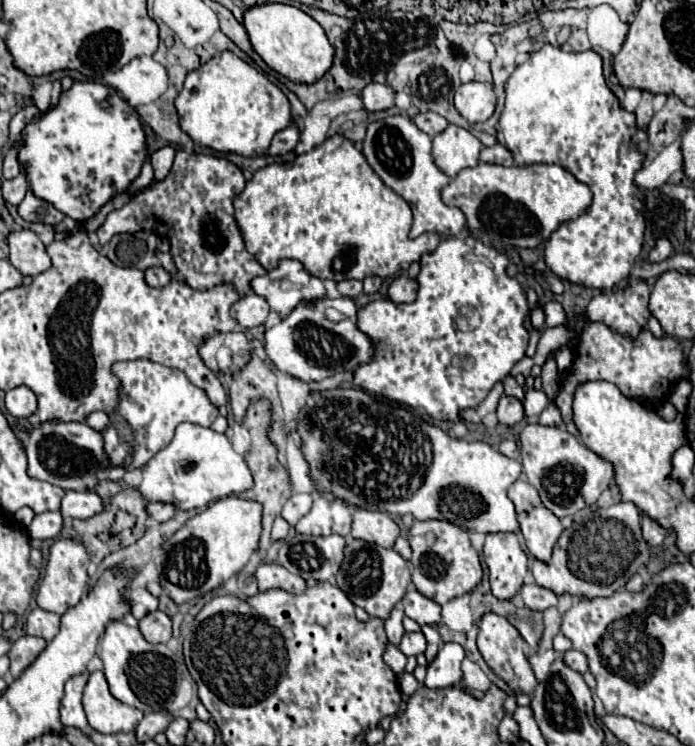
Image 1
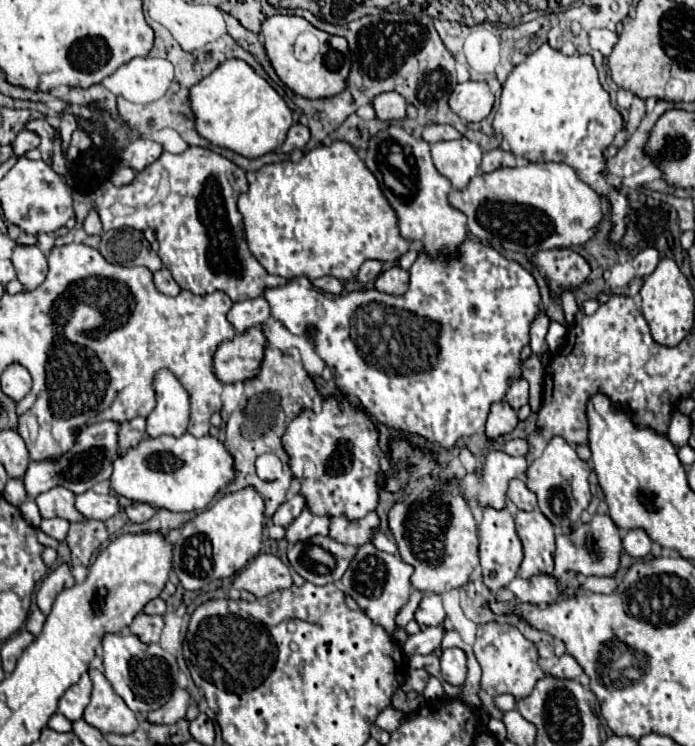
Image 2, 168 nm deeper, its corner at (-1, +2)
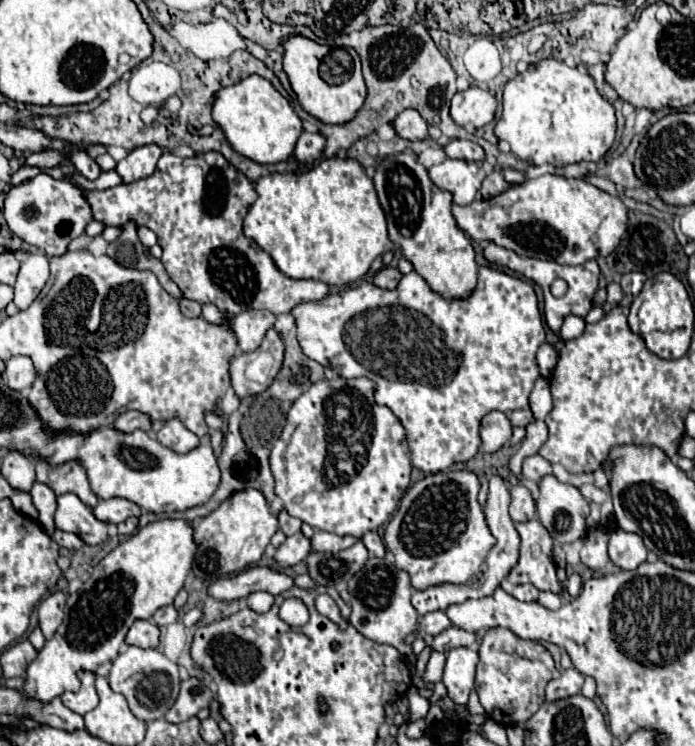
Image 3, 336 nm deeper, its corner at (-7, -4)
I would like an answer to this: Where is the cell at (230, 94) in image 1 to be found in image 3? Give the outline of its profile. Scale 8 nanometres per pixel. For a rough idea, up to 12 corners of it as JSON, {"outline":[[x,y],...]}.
{"outline":[[256,74],[214,94],[212,118],[258,164],[288,160],[302,120]]}

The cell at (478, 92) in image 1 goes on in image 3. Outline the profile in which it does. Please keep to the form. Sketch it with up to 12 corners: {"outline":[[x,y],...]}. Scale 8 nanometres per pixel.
{"outline":[[472,86],[452,98],[458,126],[482,128],[494,120],[496,98]]}

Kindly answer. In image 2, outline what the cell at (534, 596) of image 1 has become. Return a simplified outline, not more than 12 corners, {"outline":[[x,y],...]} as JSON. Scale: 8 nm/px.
{"outline":[[550,574],[514,578],[508,588],[522,602],[552,604],[558,580]]}

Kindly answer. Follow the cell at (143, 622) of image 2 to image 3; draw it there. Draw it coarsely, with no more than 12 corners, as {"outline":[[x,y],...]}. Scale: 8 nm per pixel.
{"outline":[[136,620],[126,642],[138,648],[158,648],[160,628]]}

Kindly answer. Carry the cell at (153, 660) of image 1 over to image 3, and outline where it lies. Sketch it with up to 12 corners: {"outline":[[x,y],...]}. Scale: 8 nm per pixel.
{"outline":[[128,646],[108,682],[144,722],[164,718],[180,690],[178,664]]}

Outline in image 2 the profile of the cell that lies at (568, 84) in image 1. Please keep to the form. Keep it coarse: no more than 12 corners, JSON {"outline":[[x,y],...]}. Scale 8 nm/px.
{"outline":[[540,46],[506,78],[494,132],[514,156],[564,162],[612,204],[604,146],[622,116],[592,56]]}

